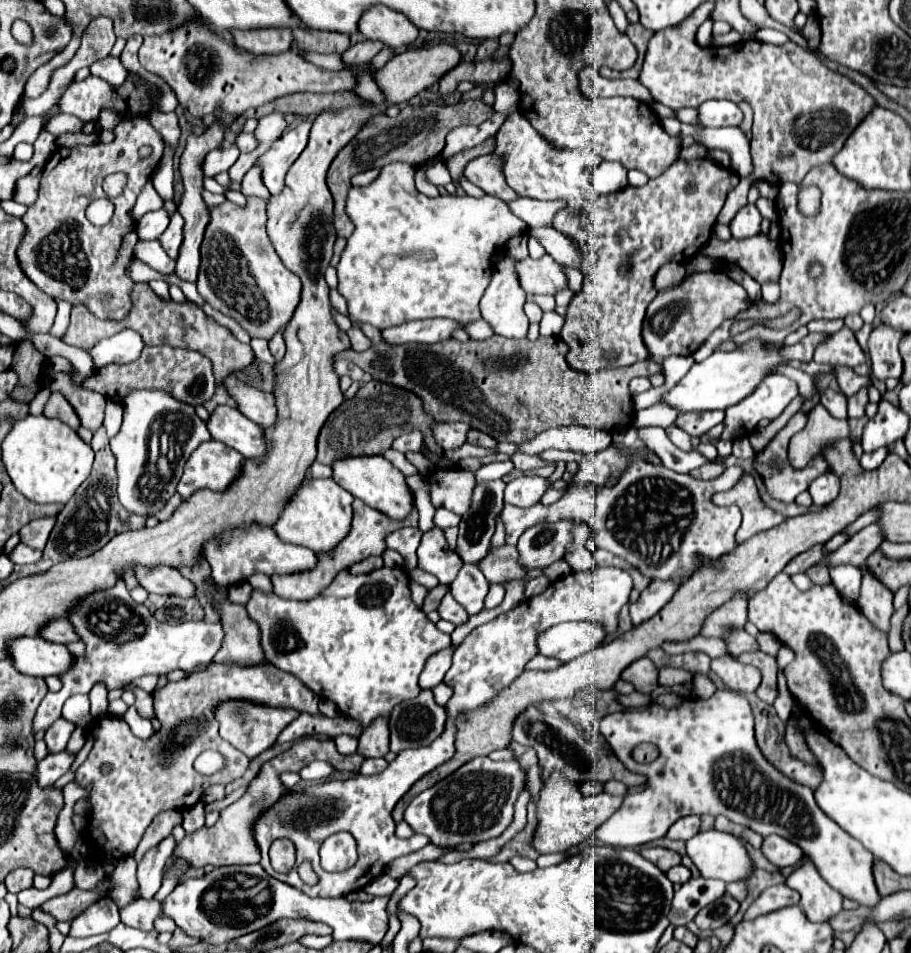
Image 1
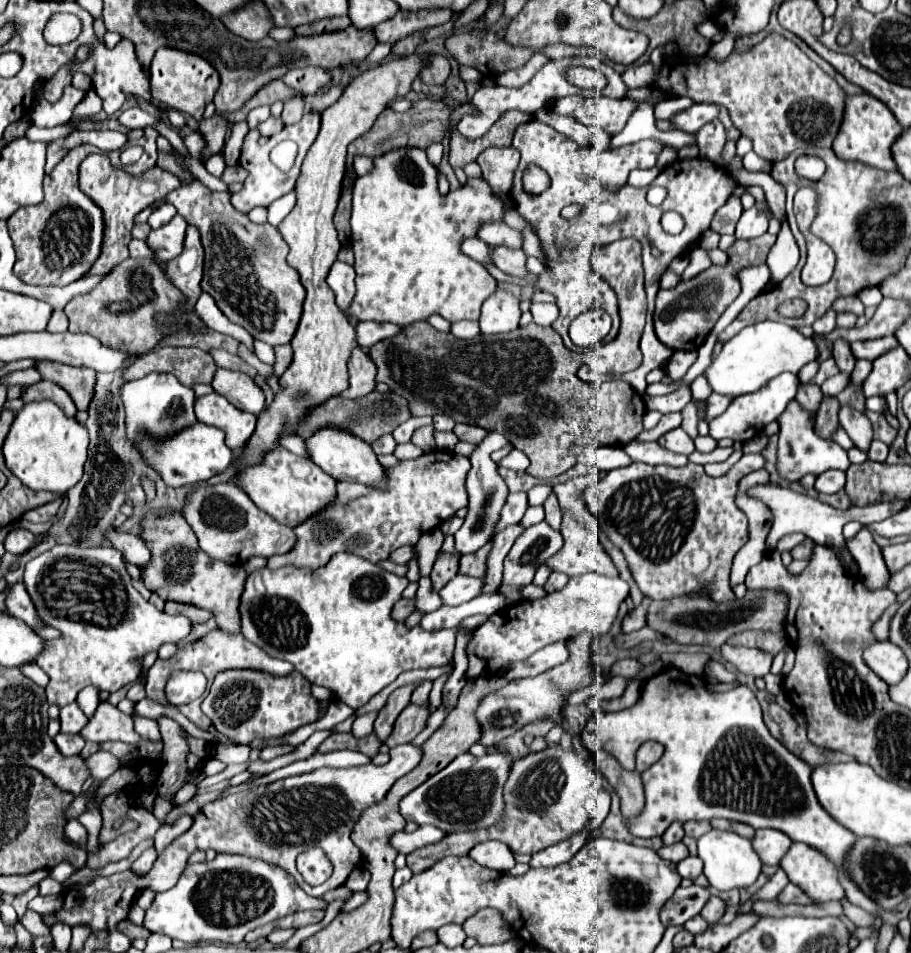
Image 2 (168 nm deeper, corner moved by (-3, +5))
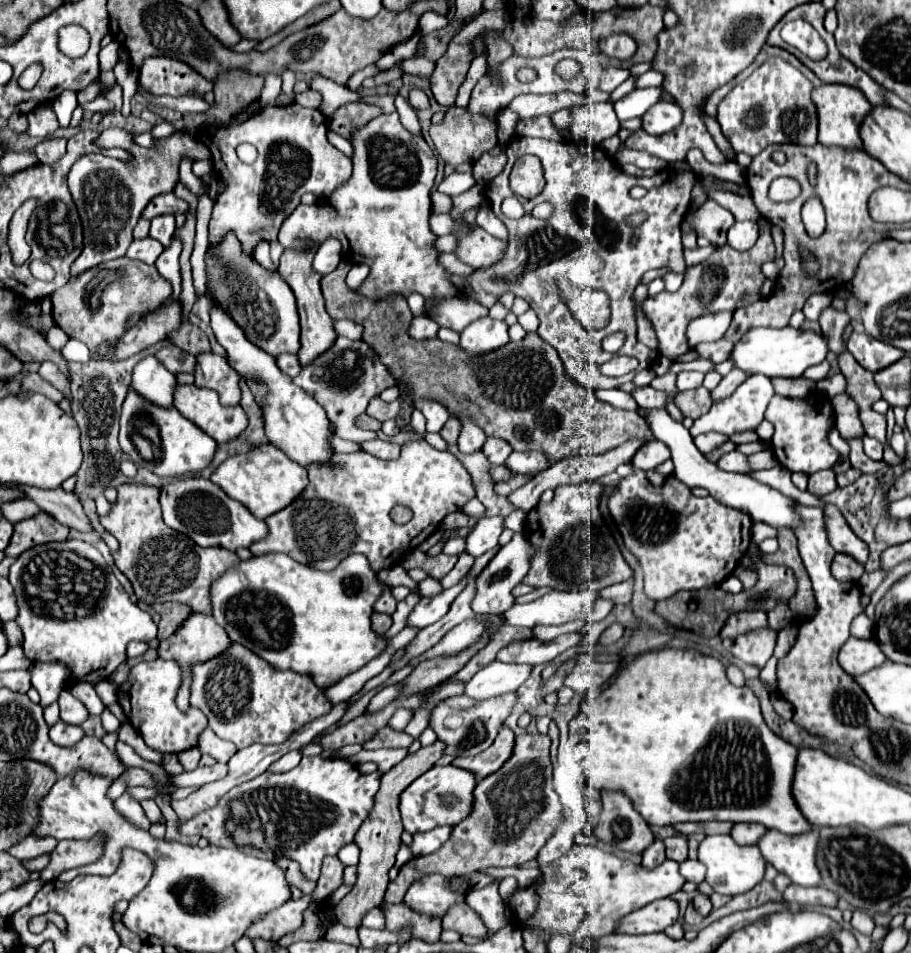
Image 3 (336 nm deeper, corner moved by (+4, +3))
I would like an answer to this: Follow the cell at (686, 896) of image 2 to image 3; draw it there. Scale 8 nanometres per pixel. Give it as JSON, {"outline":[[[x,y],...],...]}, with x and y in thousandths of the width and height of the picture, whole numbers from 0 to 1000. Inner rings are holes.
{"outline":[[[721,943],[686,962],[682,962],[682,975],[679,979],[690,981],[706,981],[706,979],[721,979],[730,977],[737,969],[741,969],[745,962],[745,952],[739,943]]]}

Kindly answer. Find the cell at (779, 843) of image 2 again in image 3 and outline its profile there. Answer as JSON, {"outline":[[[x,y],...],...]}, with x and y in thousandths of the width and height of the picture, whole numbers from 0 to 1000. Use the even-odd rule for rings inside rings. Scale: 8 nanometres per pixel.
{"outline":[[[807,864],[800,876],[802,876],[811,887],[829,887],[840,872],[842,872],[842,870],[840,870],[838,866],[831,866],[831,864]]]}

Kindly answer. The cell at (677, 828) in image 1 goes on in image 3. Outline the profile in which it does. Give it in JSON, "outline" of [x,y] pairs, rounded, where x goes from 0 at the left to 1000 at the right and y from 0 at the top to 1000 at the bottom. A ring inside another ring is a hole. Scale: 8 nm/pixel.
{"outline":[[[721,880],[715,889],[708,891],[704,908],[708,908],[708,912],[719,912],[719,910],[726,908],[728,903],[730,903],[730,887],[728,887],[726,880]]]}

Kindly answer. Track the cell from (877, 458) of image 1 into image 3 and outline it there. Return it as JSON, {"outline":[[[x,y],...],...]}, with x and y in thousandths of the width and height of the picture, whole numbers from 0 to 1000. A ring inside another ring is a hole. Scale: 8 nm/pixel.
{"outline":[[[947,459],[947,471],[950,471],[950,475],[952,475],[956,482],[960,482],[960,484],[969,482],[969,465],[965,465],[963,461],[958,461],[958,459]]]}

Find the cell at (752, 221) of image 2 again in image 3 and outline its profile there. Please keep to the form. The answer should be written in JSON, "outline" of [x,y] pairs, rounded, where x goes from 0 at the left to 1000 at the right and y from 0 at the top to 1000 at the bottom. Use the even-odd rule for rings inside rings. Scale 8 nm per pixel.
{"outline":[[[813,232],[813,234],[807,234],[805,240],[800,240],[798,255],[809,263],[820,263],[829,257],[831,249],[833,249],[831,234],[829,232]]]}

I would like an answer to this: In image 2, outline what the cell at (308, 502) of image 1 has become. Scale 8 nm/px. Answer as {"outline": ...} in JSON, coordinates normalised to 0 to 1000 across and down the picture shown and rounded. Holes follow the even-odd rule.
{"outline":[[[305,469],[296,473],[285,488],[263,494],[257,501],[257,507],[263,513],[268,513],[272,522],[299,545],[323,555],[329,549],[334,549],[334,545],[340,545],[342,540],[356,536],[356,532],[362,532],[364,528],[369,528],[371,505],[367,505],[360,496],[347,490],[347,486],[342,486],[340,482],[321,477],[312,469]]]}

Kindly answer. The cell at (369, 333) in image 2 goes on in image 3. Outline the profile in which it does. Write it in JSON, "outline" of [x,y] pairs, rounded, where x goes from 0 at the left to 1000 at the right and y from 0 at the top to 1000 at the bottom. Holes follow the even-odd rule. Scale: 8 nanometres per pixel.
{"outline":[[[368,335],[366,345],[370,352],[381,356],[396,356],[396,349],[398,349],[398,343],[385,335]]]}

